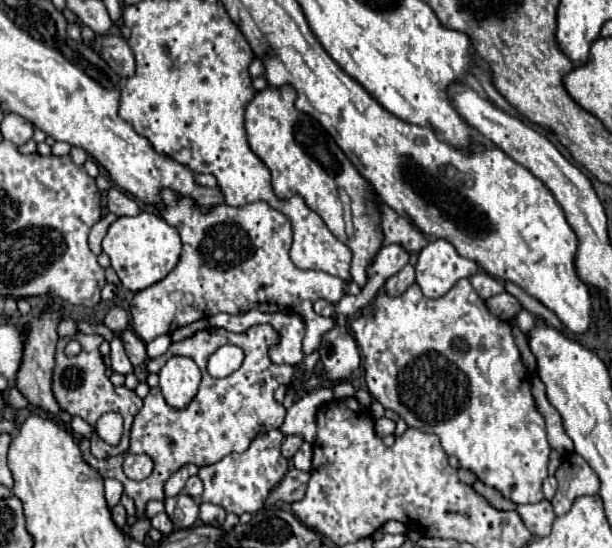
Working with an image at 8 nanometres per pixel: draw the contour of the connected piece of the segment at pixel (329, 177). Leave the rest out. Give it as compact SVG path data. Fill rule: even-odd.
M268 86L262 92L256 92L256 96L246 106L248 144L250 144L252 152L270 168L270 172L272 172L272 188L274 188L276 196L286 200L286 198L290 198L294 194L300 194L304 198L304 202L314 212L318 212L322 216L322 220L332 230L332 234L350 246L350 250L354 252L350 274L352 274L352 280L362 288L366 284L366 266L370 264L370 260L374 258L374 254L378 252L378 248L382 246L382 240L384 240L384 234L382 234L382 228L380 228L380 208L376 204L376 192L358 174L358 170L352 166L352 162L342 154L342 150L336 146L336 142L330 138L330 134L314 118L310 118L310 124L304 124L304 122L308 122L308 116L296 110L294 100L296 100L296 94L294 94L292 86L282 86L278 90ZM338 186L342 186L348 192L350 200L352 200L352 238L348 236L346 220L342 216L342 202L338 198Z

